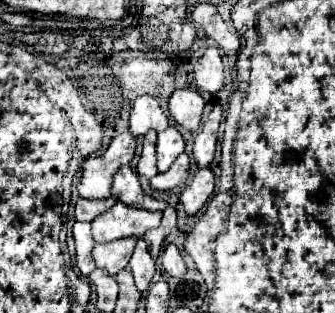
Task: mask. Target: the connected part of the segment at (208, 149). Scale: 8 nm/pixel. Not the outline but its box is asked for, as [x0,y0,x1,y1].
[194,107,222,167]

